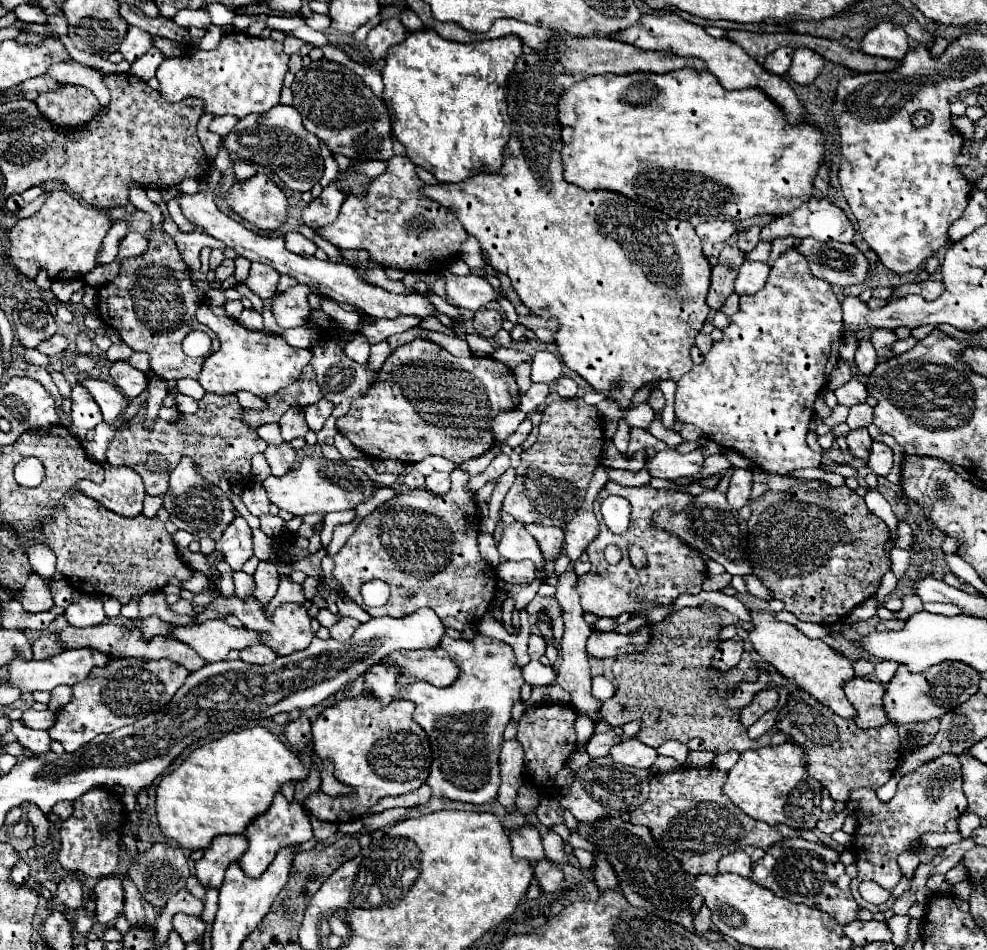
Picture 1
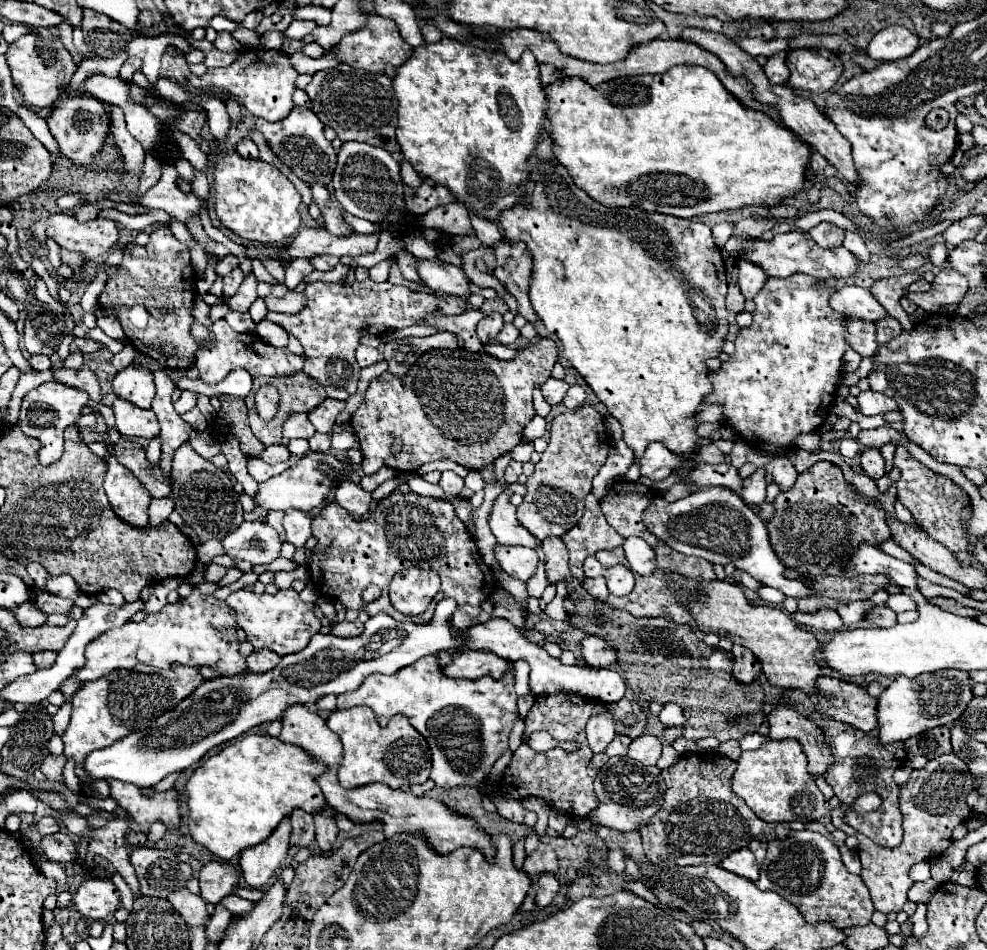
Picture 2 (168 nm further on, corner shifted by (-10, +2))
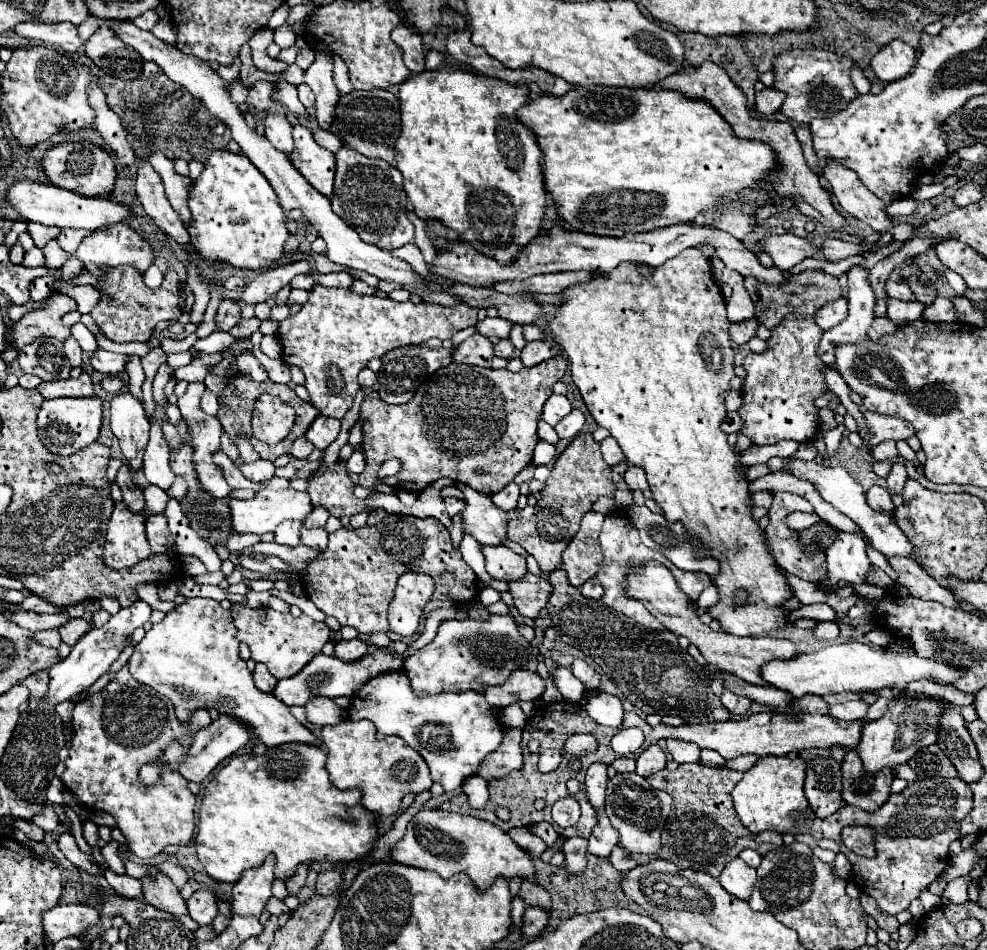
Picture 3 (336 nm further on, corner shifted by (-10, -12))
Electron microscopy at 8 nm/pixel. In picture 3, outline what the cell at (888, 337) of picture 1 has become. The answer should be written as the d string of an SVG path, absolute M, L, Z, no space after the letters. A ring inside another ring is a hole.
M874 317L872 325L868 327L868 337L870 339L880 339L886 333L894 333L896 325L888 317Z

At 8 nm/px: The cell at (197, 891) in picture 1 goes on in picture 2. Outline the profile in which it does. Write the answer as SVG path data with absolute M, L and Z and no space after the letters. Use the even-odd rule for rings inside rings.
M230 894L225 897L220 904L228 909L233 915L240 915L252 910L254 903L252 901Z

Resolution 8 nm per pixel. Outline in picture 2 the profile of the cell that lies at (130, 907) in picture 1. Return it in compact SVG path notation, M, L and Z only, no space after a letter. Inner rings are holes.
M112 815L104 827L100 829L90 829L88 837L88 853L100 853L106 857L114 869L124 877L124 881L130 885L132 895L138 899L142 897L138 893L138 877L134 873L134 867L128 861L128 851L126 851L126 835L130 831L130 819L126 815Z

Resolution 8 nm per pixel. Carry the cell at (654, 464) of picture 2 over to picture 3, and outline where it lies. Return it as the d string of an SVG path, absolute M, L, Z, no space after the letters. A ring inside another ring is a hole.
M630 465L630 467L626 469L626 473L624 473L624 483L626 483L628 489L632 489L632 491L636 491L636 489L646 491L646 489L648 489L646 473L644 473L640 467L634 467L634 465Z

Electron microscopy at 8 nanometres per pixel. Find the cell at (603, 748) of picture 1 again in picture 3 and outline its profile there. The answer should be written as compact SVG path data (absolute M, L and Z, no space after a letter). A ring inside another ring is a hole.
M618 757L612 767L618 771L618 773L628 773L628 771L634 771L636 769L636 761L630 759L630 757Z

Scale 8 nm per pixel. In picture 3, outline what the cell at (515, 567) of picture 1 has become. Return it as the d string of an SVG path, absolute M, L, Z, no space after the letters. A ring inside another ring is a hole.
M482 545L482 553L486 559L486 571L492 575L492 579L500 581L514 581L520 579L528 569L522 555L516 555L512 549L504 545Z

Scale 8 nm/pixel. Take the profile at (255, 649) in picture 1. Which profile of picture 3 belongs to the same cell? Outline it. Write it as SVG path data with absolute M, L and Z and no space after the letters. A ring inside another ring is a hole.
M258 663L258 665L256 665L256 671L254 671L254 683L256 683L256 687L258 687L260 691L272 693L278 681L274 679L274 675L270 675L270 671L268 671L268 667L266 667L264 663Z

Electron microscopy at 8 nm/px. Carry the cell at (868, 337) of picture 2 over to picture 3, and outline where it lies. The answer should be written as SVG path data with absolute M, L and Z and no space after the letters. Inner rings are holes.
M852 267L848 271L848 307L850 313L846 321L828 329L818 343L818 357L824 365L834 363L834 347L838 343L858 343L868 335L868 327L874 319L874 293L868 285L868 271Z

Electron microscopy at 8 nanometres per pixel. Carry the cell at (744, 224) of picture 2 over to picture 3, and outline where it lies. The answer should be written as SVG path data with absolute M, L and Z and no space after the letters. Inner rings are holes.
M792 233L772 235L768 239L762 239L756 245L764 247L768 251L768 255L774 259L774 265L778 265L782 271L792 269L794 265L798 265L806 257L816 255L816 251L818 251L818 247L812 241L796 237Z

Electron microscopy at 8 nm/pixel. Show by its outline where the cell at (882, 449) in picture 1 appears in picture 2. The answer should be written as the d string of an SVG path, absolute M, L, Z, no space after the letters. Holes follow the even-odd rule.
M896 447L894 451L894 467L900 469L902 477L896 481L898 501L914 515L918 525L934 537L934 541L946 545L950 551L966 551L968 549L968 533L966 525L962 523L962 509L966 509L968 495L952 483L948 477L938 475L924 467L920 461L910 457L910 453L904 447Z

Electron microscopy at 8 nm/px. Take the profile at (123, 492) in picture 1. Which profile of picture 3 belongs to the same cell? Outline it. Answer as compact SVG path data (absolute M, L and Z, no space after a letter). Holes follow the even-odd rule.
M118 503L112 511L106 545L104 545L104 563L110 569L126 569L148 559L152 555L146 533L146 517L142 513L132 513L124 503Z

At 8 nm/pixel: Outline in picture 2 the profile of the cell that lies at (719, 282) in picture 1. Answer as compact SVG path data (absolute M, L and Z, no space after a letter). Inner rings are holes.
M734 283L734 285L728 285L726 309L728 309L730 313L740 313L740 311L744 311L744 297L742 297L742 293L740 293L740 289L738 289L736 283Z

